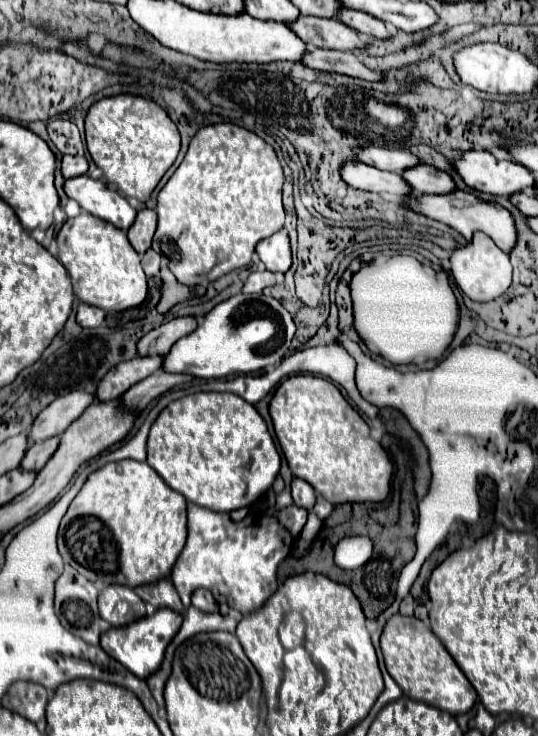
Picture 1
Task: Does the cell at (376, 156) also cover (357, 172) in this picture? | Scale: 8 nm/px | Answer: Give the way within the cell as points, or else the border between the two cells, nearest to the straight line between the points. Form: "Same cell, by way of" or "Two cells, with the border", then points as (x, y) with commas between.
Two cells, with the border (359, 162), (371, 165), (372, 167), (376, 167), (376, 169), (381, 169), (382, 171), (402, 174)

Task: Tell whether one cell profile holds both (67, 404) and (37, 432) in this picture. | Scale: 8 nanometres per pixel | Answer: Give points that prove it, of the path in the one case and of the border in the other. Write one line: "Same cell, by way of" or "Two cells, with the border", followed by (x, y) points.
Same cell, by way of (54, 418)

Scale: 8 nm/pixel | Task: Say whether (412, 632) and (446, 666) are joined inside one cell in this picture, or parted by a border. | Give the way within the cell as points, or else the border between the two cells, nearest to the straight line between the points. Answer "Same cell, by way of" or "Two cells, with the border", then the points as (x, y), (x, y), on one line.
Same cell, by way of (421, 634), (438, 647)

